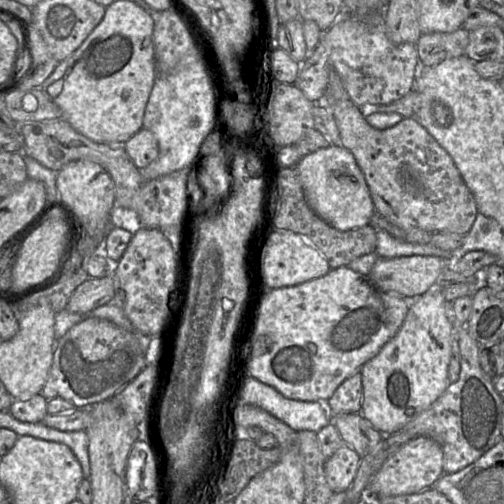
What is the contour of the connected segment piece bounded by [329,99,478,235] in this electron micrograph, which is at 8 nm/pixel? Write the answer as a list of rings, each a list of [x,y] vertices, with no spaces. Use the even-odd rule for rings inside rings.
[[[350,99],[330,104],[329,108],[340,133],[340,144],[353,154],[364,175],[375,213],[403,230],[418,228],[462,235],[469,232],[478,213],[474,197],[451,156],[420,123],[414,118],[403,118],[394,126],[379,130],[366,122],[360,108]]]

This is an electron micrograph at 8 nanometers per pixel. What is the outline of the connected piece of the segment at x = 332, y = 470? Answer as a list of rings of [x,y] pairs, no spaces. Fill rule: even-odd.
[[[347,443],[343,444],[325,462],[325,476],[329,487],[336,492],[346,491],[352,484],[361,457]]]

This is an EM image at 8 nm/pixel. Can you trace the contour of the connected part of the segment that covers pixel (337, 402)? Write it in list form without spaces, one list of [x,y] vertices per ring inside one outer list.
[[[360,371],[346,379],[328,399],[334,415],[345,413],[361,413],[363,385]]]

